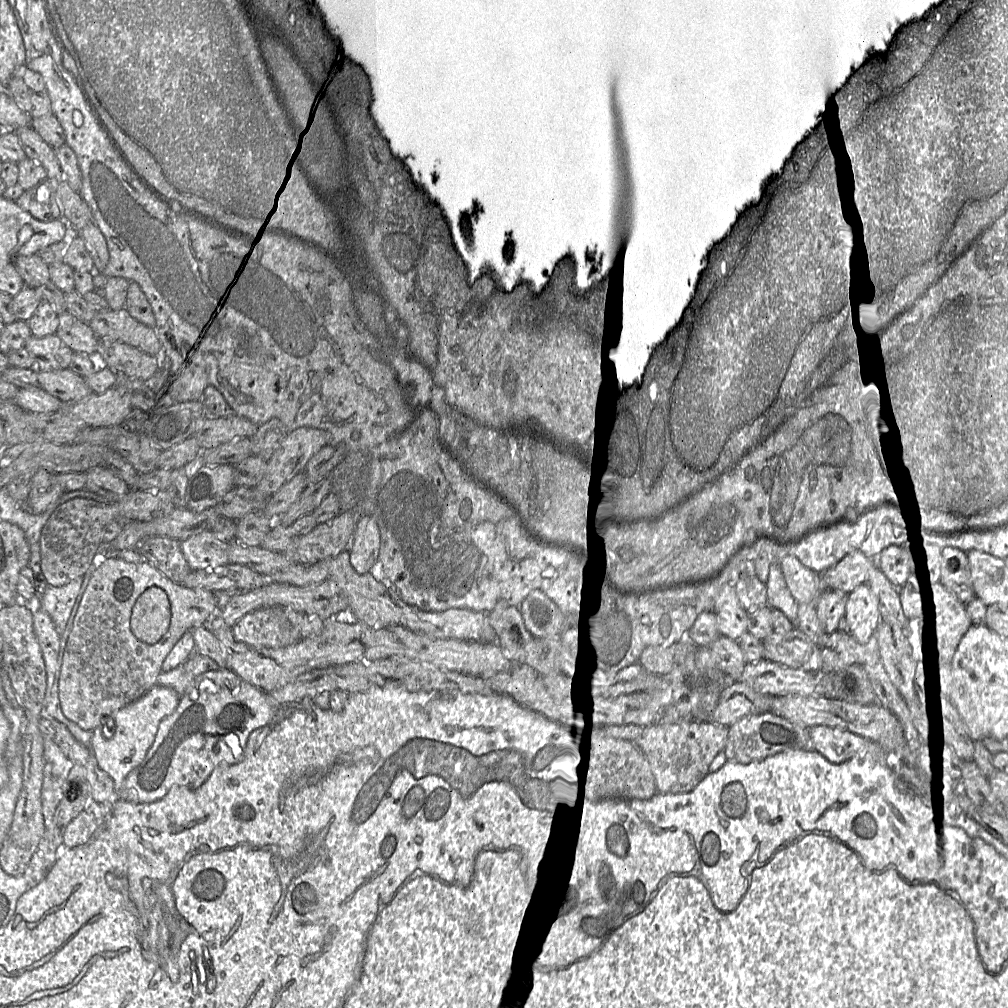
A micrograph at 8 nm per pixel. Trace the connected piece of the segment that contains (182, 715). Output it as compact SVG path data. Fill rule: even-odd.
M229 668L202 673L194 679L180 697L175 711L161 721L155 740L144 759L129 772L118 790L115 789L112 778L99 767L94 751L77 741L64 724L53 718L42 718L39 721L39 729L44 737L52 739L61 748L72 763L85 769L89 792L96 801L109 804L114 804L118 800L151 803L163 798L174 786L197 789L217 767L239 763L244 757L249 735L254 730L270 724L278 711L279 706L266 692L243 680Z

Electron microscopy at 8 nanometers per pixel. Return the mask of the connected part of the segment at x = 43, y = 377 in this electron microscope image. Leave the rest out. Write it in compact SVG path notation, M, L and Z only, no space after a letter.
M69 368L38 371L38 385L63 403L80 401L93 393L85 377Z

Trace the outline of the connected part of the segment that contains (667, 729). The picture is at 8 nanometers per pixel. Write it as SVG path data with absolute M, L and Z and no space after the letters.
M707 718L684 719L672 724L622 724L645 728L636 741L645 751L657 778L661 793L687 792L697 786L700 778L706 777L710 764L725 749L729 728Z

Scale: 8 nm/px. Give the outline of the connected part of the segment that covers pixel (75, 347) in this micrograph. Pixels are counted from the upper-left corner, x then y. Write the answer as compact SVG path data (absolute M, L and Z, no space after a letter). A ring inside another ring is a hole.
M70 312L58 315L56 333L74 352L91 354L97 349L99 338L88 323L77 319Z

